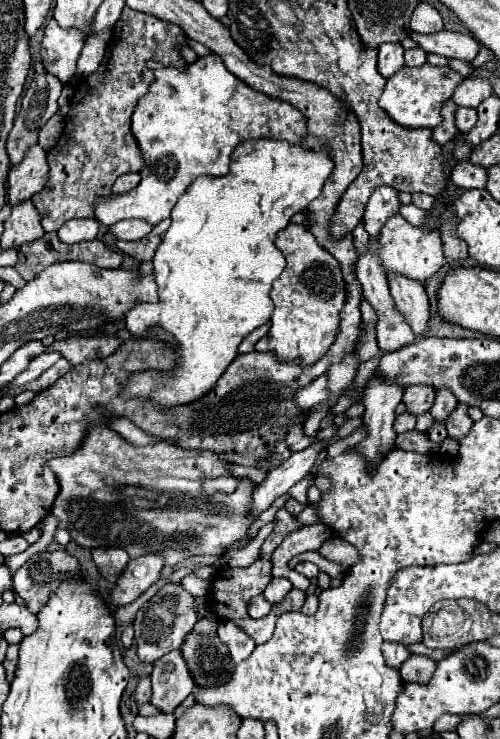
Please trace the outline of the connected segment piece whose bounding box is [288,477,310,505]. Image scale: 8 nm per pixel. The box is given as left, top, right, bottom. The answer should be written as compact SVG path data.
M306 477L306 479L302 479L300 483L296 483L296 485L288 491L288 495L290 495L292 499L296 499L300 505L308 505L308 499L306 499L306 489L308 489L308 485L310 485L310 479Z

